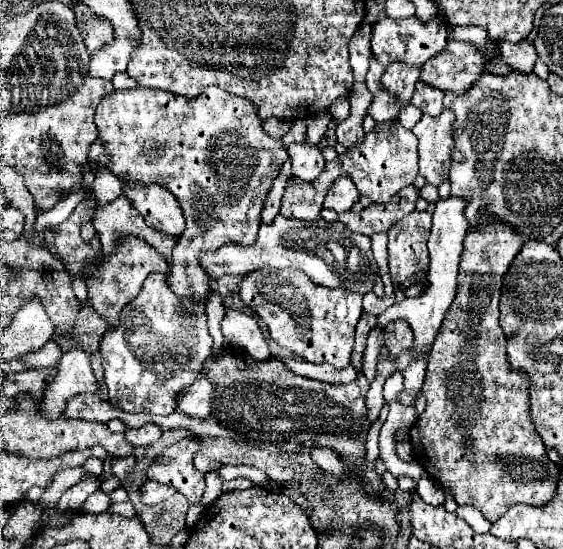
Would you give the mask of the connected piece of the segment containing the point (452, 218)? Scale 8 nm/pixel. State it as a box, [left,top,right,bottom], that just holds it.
[377,197,469,353]

